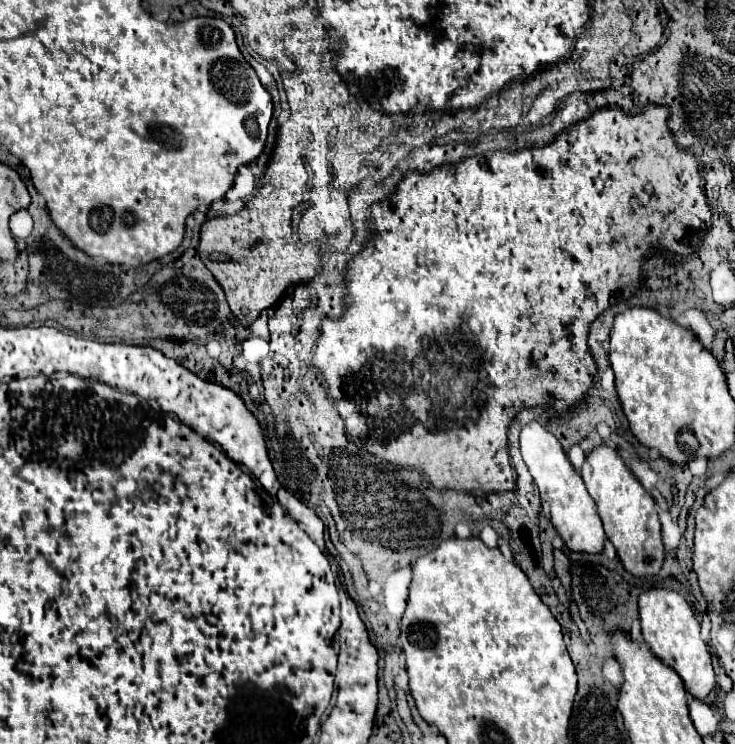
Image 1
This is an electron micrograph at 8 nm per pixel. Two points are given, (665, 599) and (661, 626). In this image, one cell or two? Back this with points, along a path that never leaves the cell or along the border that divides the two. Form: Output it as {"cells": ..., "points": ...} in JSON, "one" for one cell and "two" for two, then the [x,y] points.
{"cells":"one","points":[[659,614],[662,625]]}

